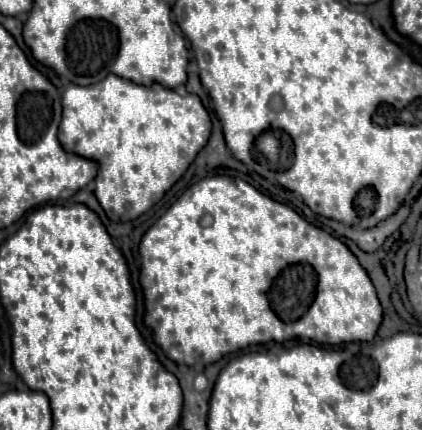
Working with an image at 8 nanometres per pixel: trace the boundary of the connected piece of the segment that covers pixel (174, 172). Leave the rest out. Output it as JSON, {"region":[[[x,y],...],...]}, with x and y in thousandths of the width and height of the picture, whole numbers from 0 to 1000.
{"region":[[[258,174],[211,202],[164,198],[149,216],[145,244],[149,272],[140,291],[140,333],[154,351],[216,370],[235,384],[225,458],[244,491],[273,514],[310,514],[353,491],[424,421],[500,314],[495,263],[467,221],[429,226],[382,198],[344,202],[277,174]]]}

